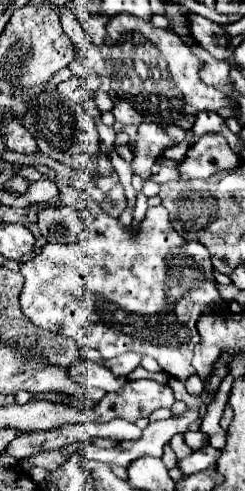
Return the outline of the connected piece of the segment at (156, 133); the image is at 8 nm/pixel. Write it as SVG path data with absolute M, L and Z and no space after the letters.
M140 124L140 126L125 125L124 132L131 132L132 137L132 172L142 180L150 178L150 168L154 166L158 154L170 146L174 146L172 138L158 124Z

